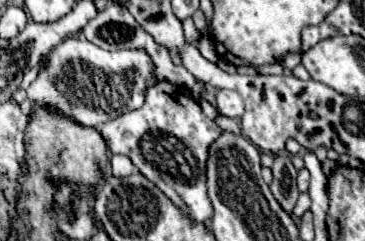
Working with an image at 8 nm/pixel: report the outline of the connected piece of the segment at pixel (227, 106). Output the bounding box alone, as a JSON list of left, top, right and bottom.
[216,90,244,118]

